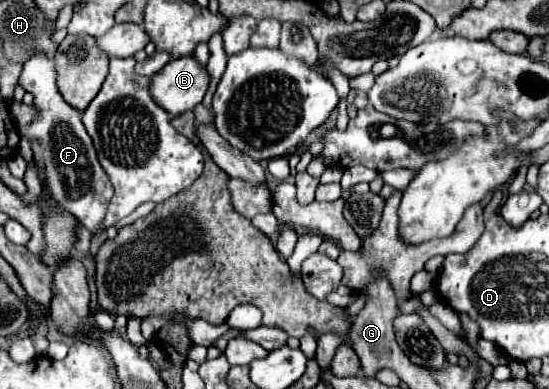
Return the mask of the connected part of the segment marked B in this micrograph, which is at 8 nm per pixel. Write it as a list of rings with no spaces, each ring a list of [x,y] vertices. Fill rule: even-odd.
[[[193,55],[171,59],[151,79],[151,95],[173,117],[193,111],[209,89],[209,71]]]

